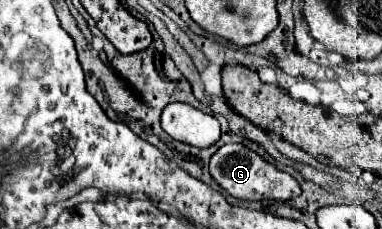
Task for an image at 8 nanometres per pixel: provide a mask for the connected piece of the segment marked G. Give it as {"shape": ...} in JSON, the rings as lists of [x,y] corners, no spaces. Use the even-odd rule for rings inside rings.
{"shape":[[[239,143],[223,145],[211,157],[209,173],[219,183],[219,187],[225,189],[229,195],[233,195],[237,199],[247,199],[247,201],[265,201],[265,199],[267,201],[287,201],[287,199],[297,197],[301,191],[299,183],[291,175],[275,169],[271,163],[263,161],[255,151],[251,151]]]}

